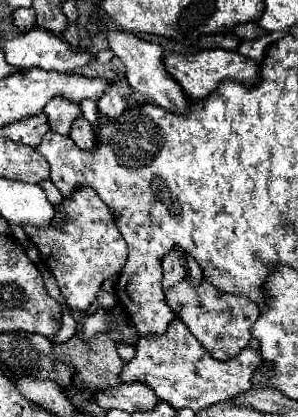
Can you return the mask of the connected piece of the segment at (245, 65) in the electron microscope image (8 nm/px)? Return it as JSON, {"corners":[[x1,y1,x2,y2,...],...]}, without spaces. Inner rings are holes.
{"corners":[[209,49,209,51,199,51,199,53,193,53,193,55,177,55,177,53,171,53,165,57,165,63,167,63,167,71,173,75,173,79,177,79,177,83,183,87,183,91,195,101,195,99,205,99,209,97,217,85,221,81,235,81,235,83,243,83,243,85,253,85,261,79,261,73,259,73,259,65,237,53,237,51,225,51,225,49]]}

